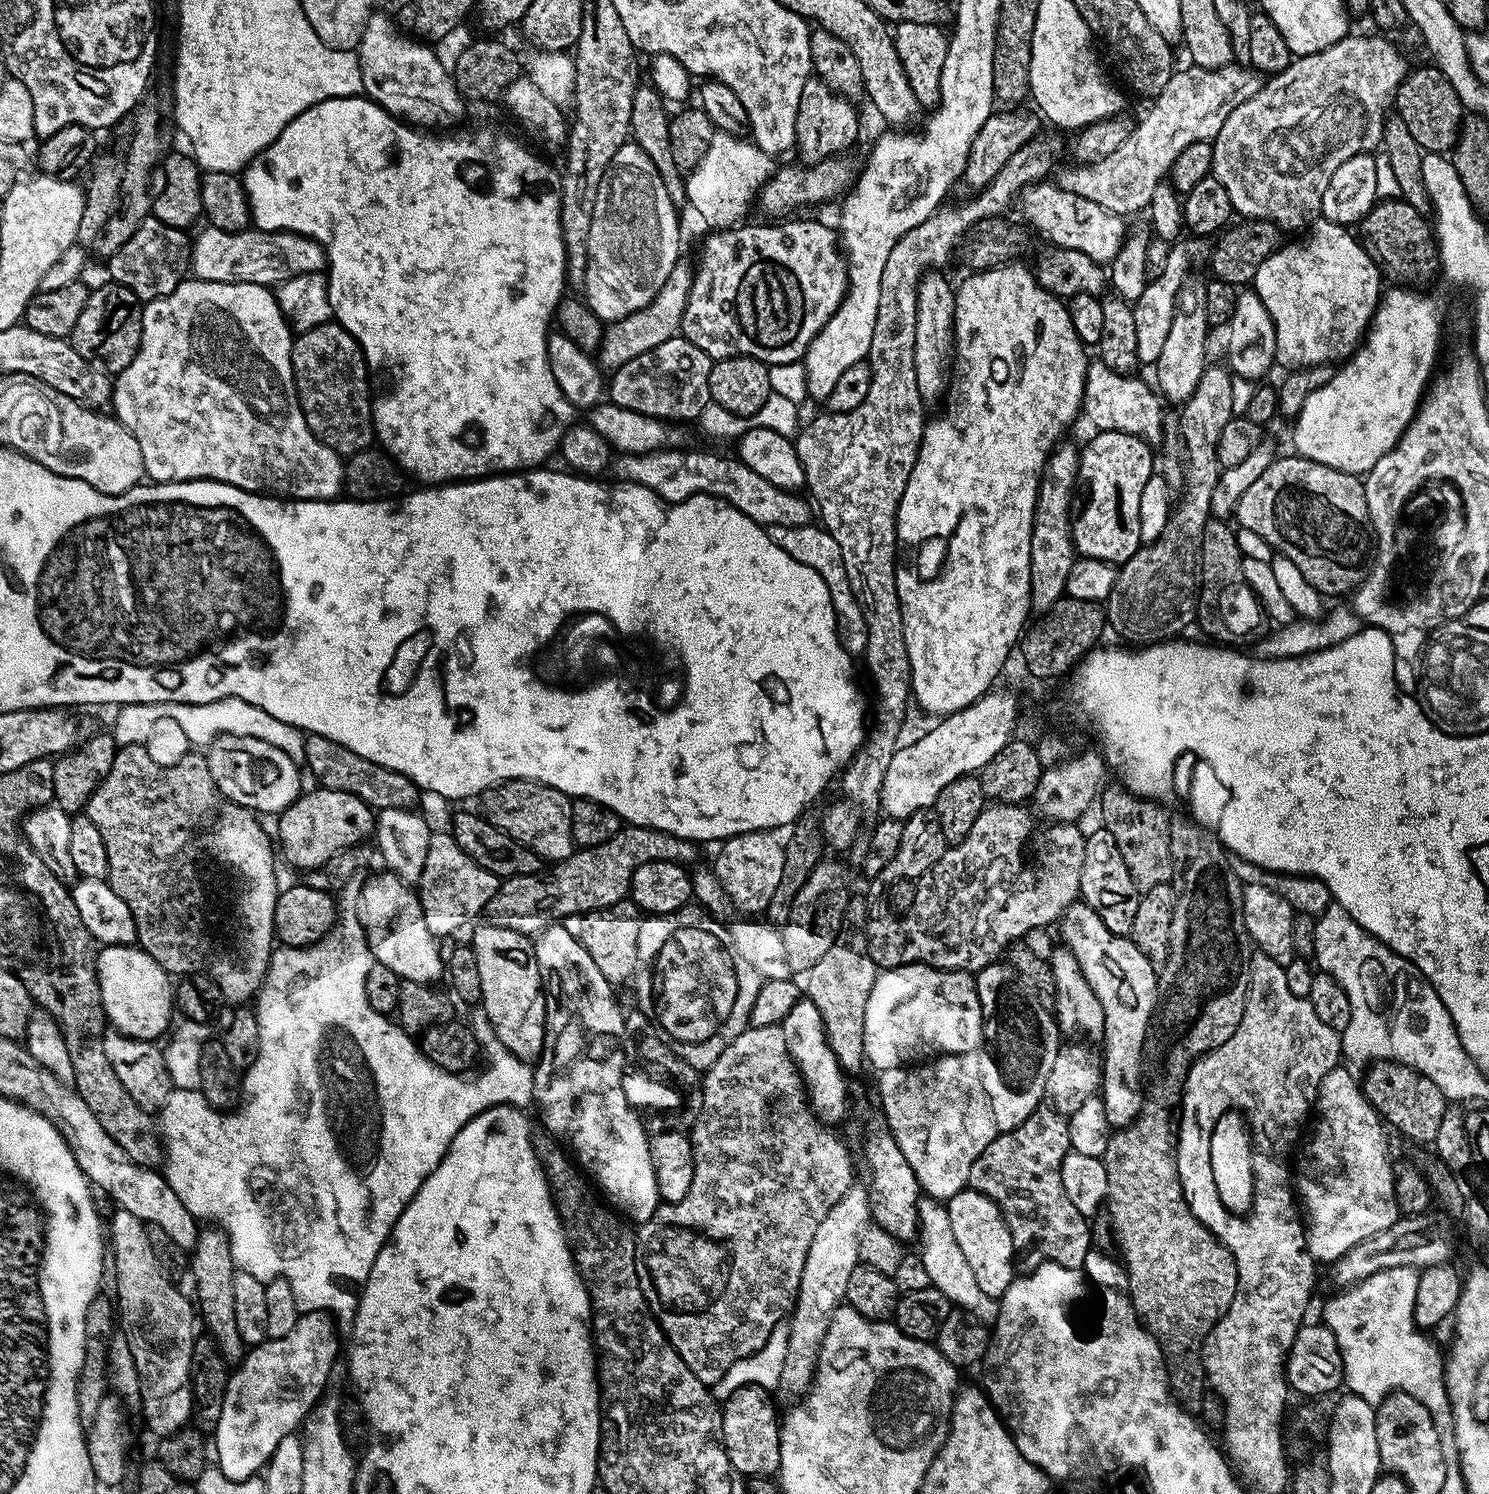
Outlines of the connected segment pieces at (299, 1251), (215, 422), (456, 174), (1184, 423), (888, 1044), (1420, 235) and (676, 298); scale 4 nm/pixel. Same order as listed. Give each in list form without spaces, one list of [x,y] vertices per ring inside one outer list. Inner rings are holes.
[[[349,886],[342,892],[338,900],[338,908],[336,925],[317,944],[308,944],[305,948],[280,946],[273,951],[268,963],[268,972],[264,976],[264,983],[260,985],[258,993],[262,1050],[254,1063],[246,1070],[248,1105],[241,1112],[232,1110],[225,1114],[221,1109],[213,1108],[207,1102],[201,1103],[202,1096],[199,1092],[201,1052],[209,1039],[209,1029],[207,1025],[184,1020],[180,1022],[181,1025],[176,1030],[173,1029],[171,1033],[173,1036],[168,1046],[165,1045],[163,1053],[173,1085],[177,1089],[193,1090],[193,1092],[173,1091],[168,1097],[167,1104],[159,1113],[158,1124],[162,1129],[163,1143],[166,1145],[168,1184],[174,1190],[174,1194],[178,1194],[178,1198],[184,1203],[188,1213],[196,1217],[197,1221],[212,1221],[223,1228],[225,1234],[228,1235],[232,1260],[237,1269],[254,1274],[254,1278],[265,1282],[277,1278],[290,1282],[290,1290],[294,1290],[296,1295],[296,1307],[301,1313],[325,1310],[333,1317],[340,1320],[342,1318],[348,1322],[356,1315],[358,1289],[368,1280],[370,1270],[374,1266],[374,1258],[378,1258],[382,1246],[388,1243],[392,1235],[392,1227],[398,1222],[402,1210],[406,1210],[406,1206],[412,1201],[414,1194],[418,1194],[422,1182],[426,1182],[426,1178],[443,1162],[448,1154],[449,1146],[462,1130],[462,1126],[466,1126],[477,1114],[492,1108],[495,1104],[510,1104],[513,1108],[527,1109],[527,1104],[531,1105],[534,1100],[534,1068],[531,1063],[510,1054],[510,1050],[506,1050],[502,1042],[496,1040],[489,1020],[483,1012],[476,1013],[473,1020],[470,1020],[470,1027],[479,1037],[479,1043],[486,1053],[486,1058],[488,1054],[488,1069],[477,1080],[468,1080],[470,1078],[448,1073],[435,1065],[430,1058],[423,1055],[419,1043],[405,1032],[395,1019],[389,1018],[385,1013],[376,1012],[370,1006],[370,1002],[366,1002],[366,974],[370,974],[374,957],[364,933],[364,923],[360,921],[358,892],[355,887]],[[198,1102],[202,1105],[200,1112],[195,1108]]]
[[[186,278],[170,294],[147,301],[143,309],[140,345],[130,366],[126,366],[115,377],[110,404],[111,407],[116,407],[115,419],[126,430],[130,430],[134,438],[138,438],[138,446],[144,459],[144,474],[149,481],[169,484],[175,480],[217,480],[247,492],[259,492],[262,496],[286,500],[334,500],[341,495],[344,486],[344,460],[337,452],[330,450],[330,446],[314,438],[310,426],[306,426],[306,418],[302,414],[300,399],[296,393],[296,380],[292,377],[294,332],[271,287],[250,282],[227,284]]]
[[[363,94],[330,98],[298,114],[298,118],[291,120],[282,134],[278,134],[276,141],[259,152],[242,172],[252,224],[259,231],[297,232],[318,241],[324,248],[328,301],[335,323],[341,324],[359,342],[368,363],[370,383],[374,389],[372,426],[375,439],[409,477],[412,475],[424,486],[535,470],[545,463],[544,459],[552,451],[555,453],[559,449],[565,432],[578,416],[577,409],[564,397],[558,382],[554,382],[548,361],[550,325],[558,302],[566,292],[568,270],[560,221],[561,173],[557,169],[555,172],[546,161],[539,160],[523,139],[515,140],[508,132],[480,128],[472,140],[468,136],[444,136],[448,134],[440,134],[435,140],[432,135],[431,131],[421,130],[398,116],[392,116],[382,105]]]
[[[1205,367],[1202,378],[1198,378],[1198,390],[1194,390],[1194,394],[1190,394],[1190,398],[1184,401],[1179,409],[1180,432],[1186,457],[1183,487],[1179,489],[1178,499],[1172,511],[1168,513],[1166,530],[1162,530],[1155,542],[1141,546],[1127,562],[1119,565],[1114,590],[1110,590],[1106,601],[1107,623],[1111,631],[1113,628],[1124,639],[1121,641],[1131,642],[1136,646],[1158,644],[1162,640],[1179,637],[1185,627],[1193,624],[1196,619],[1200,543],[1206,522],[1212,516],[1212,495],[1222,471],[1218,460],[1218,440],[1222,435],[1222,428],[1234,416],[1232,377],[1233,373],[1227,367]]]
[[[929,964],[885,968],[866,998],[865,1061],[881,1073],[937,1056],[976,1052],[984,1038],[984,1018],[976,982],[969,973],[931,968]]]
[[[1381,199],[1358,225],[1358,239],[1367,247],[1368,252],[1380,268],[1380,275],[1385,281],[1396,286],[1424,286],[1435,276],[1438,276],[1438,249],[1433,225],[1425,213],[1414,210],[1406,201],[1401,199]]]
[[[681,258],[676,261],[674,270],[670,270],[670,278],[662,282],[662,290],[654,294],[654,298],[642,310],[634,310],[634,314],[626,314],[621,320],[613,320],[605,327],[604,337],[600,339],[598,364],[605,373],[611,374],[616,369],[626,366],[630,358],[638,358],[638,354],[646,354],[646,350],[654,350],[654,346],[662,346],[662,342],[680,332],[682,314],[686,310],[686,302],[690,298],[693,261]]]

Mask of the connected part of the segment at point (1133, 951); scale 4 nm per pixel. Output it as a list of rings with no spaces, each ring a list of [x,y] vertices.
[[[1077,902],[1069,906],[1059,921],[1059,928],[1063,947],[1069,948],[1078,958],[1086,980],[1094,994],[1098,994],[1098,1002],[1102,1002],[1102,1099],[1113,1129],[1126,1128],[1140,1115],[1146,1099],[1146,1084],[1142,1077],[1146,1072],[1146,1037],[1152,1013],[1156,1011],[1157,969],[1131,938],[1111,932],[1089,904]]]

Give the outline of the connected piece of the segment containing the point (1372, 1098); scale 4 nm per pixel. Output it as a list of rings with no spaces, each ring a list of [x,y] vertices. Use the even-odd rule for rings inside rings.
[[[1375,1061],[1366,1071],[1362,1080],[1364,1094],[1381,1119],[1416,1142],[1435,1143],[1447,1111],[1445,1089],[1424,1073],[1396,1061]]]

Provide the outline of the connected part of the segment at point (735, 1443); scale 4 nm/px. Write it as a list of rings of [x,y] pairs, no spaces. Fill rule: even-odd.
[[[747,1384],[745,1388],[734,1390],[734,1394],[723,1401],[720,1417],[724,1449],[728,1455],[733,1473],[741,1477],[775,1477],[780,1470],[780,1426],[781,1417],[776,1417],[776,1404],[772,1401],[773,1393],[756,1384]]]

